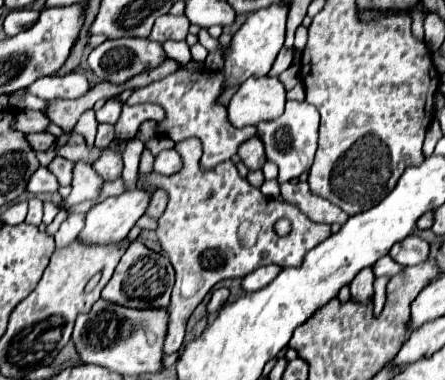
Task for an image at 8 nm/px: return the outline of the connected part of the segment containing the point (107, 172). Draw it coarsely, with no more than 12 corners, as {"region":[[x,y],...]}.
{"region":[[105,150],[93,168],[105,180],[117,180],[123,172],[121,154]]}

